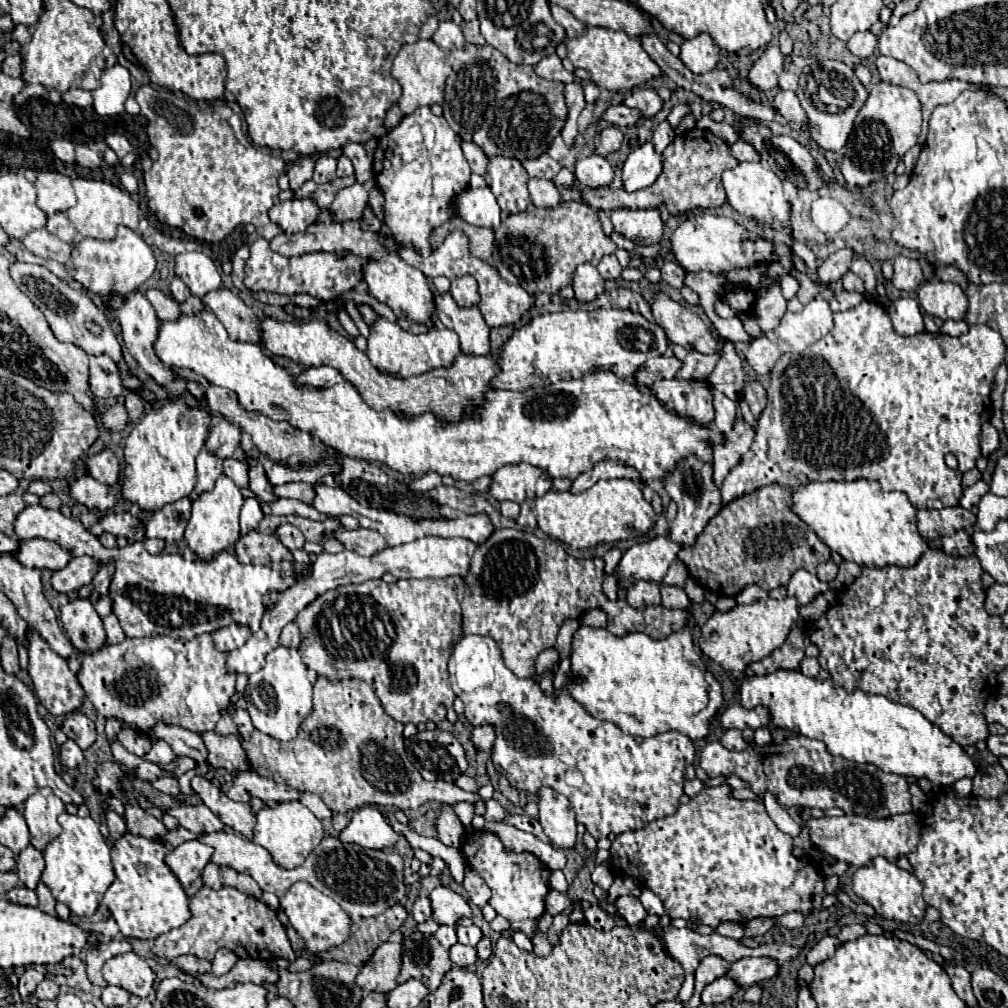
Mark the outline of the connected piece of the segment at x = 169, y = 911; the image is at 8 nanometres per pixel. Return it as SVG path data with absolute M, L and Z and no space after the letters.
M125 834L121 840L111 844L111 862L115 870L115 882L105 892L103 904L111 910L119 930L127 938L141 938L141 940L155 940L157 936L169 932L171 928L183 926L189 918L189 898L173 876L173 872L165 864L165 856L169 848L163 846L159 840L149 840L143 836Z

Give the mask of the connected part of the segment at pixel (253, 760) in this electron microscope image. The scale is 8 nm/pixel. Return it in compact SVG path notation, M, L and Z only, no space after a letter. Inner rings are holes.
M319 676L317 682L315 682L315 686L313 686L313 712L311 712L311 716L301 724L297 738L293 738L293 740L289 740L289 742L281 742L281 740L275 740L275 738L267 736L267 734L261 734L259 730L255 730L255 732L251 734L251 740L243 740L241 736L239 736L239 740L241 740L241 744L243 744L245 752L247 752L247 758L249 758L251 768L253 768L259 776L265 776L265 778L271 778L271 780L275 780L275 782L287 784L287 786L291 786L293 790L299 790L299 792L313 792L313 794L317 794L317 796L331 808L331 812L345 812L345 814L347 814L347 812L353 812L353 810L357 810L357 808L361 808L361 806L371 806L371 804L385 806L385 808L387 808L387 806L393 806L393 808L397 808L397 810L409 810L409 808L415 810L415 808L419 808L421 804L431 802L431 800L437 800L437 802L443 802L443 804L475 802L475 800L479 800L479 796L477 796L475 792L459 790L455 784L449 784L449 782L425 782L423 776L415 770L415 766L409 762L409 758L407 758L407 754L405 754L405 748L403 748L403 734L401 734L401 732L403 732L403 724L401 724L401 722L395 722L389 714L383 712L381 702L379 702L379 698L375 696L375 690L373 690L367 682L363 682L363 680L341 680L341 682L333 684L333 682L329 682L327 678Z

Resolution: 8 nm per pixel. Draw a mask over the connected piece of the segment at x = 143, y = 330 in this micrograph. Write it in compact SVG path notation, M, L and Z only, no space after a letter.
M131 292L121 304L113 304L111 306L113 312L115 312L115 318L119 320L121 324L121 332L123 332L123 340L125 340L125 346L129 350L129 354L137 360L137 364L163 388L167 390L169 394L169 400L171 398L181 398L183 392L189 392L197 402L201 402L205 398L205 386L199 384L199 382L193 382L193 380L181 380L175 376L173 368L167 368L163 366L163 362L159 362L157 354L155 354L155 338L159 334L159 318L155 314L155 308L151 306L151 302L139 294L139 292Z

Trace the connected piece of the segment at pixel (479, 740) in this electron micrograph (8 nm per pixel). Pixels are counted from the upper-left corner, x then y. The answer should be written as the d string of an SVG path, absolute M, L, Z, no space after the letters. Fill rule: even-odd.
M489 725L475 727L472 731L471 740L477 750L489 752L493 746L493 740L495 740L495 729Z

